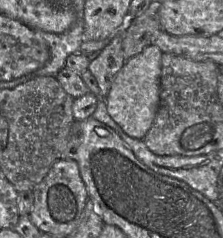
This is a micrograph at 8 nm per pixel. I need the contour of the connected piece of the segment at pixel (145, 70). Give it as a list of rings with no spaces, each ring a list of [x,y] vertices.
[[[149,44],[139,54],[125,61],[116,74],[108,95],[103,99],[111,118],[132,138],[143,139],[151,128],[160,103],[161,57],[163,52],[157,46]]]

